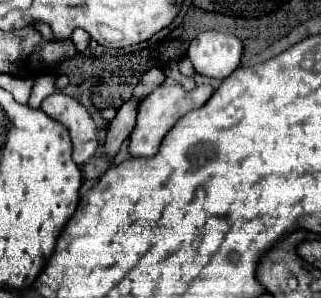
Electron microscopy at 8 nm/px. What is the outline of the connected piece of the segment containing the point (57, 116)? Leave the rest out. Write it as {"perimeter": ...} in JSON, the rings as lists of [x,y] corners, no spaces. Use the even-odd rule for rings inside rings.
{"perimeter":[[[54,92],[42,102],[40,108],[68,130],[72,138],[72,156],[76,164],[82,166],[84,162],[88,162],[88,158],[96,154],[98,124],[94,122],[94,116],[88,114],[86,108],[74,96]]]}

